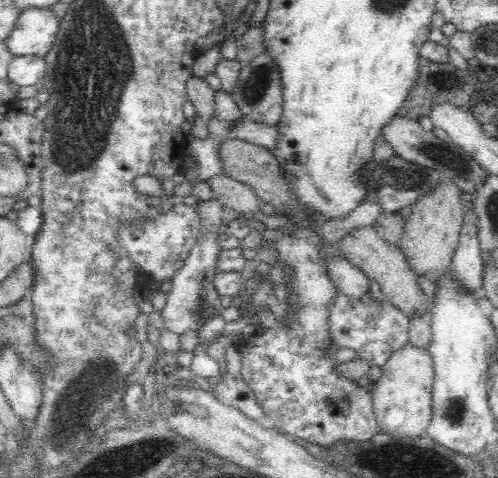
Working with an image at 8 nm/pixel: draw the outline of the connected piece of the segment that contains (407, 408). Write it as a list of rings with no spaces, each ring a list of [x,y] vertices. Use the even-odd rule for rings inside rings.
[[[409,343],[393,353],[381,367],[382,373],[372,390],[373,412],[382,433],[399,437],[421,437],[432,417],[433,361],[428,349]]]

